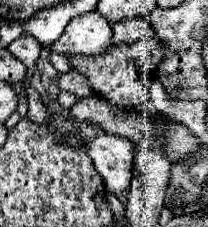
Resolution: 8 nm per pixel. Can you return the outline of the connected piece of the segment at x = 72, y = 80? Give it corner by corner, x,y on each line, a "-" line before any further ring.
73,71
59,75
57,77
57,87
59,87
59,91
73,93
75,97
81,97
81,99
93,95
93,89
91,89
89,81
83,75
79,77
79,73
73,73

